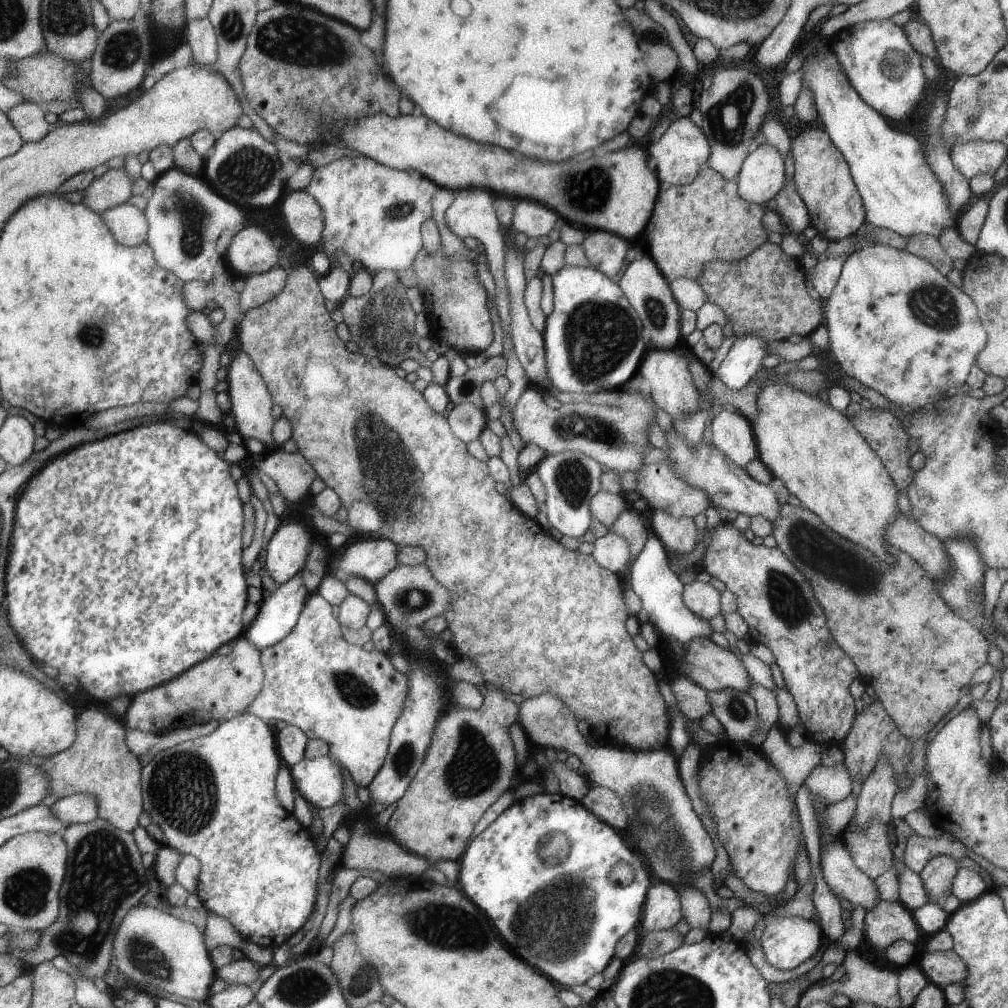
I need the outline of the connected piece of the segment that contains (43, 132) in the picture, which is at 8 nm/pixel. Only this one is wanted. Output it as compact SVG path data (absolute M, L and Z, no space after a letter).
M28 103L10 110L12 123L23 134L26 143L40 142L49 136L58 126L46 120L46 108L40 104Z

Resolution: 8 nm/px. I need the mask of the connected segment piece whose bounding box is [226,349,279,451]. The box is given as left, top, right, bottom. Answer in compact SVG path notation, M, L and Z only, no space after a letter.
M243 349L239 350L233 360L230 360L228 367L228 389L230 396L231 413L236 422L236 431L247 442L249 440L259 441L268 451L279 448L272 439L272 427L275 425L272 418L273 396L266 386L265 380L257 370L256 364Z

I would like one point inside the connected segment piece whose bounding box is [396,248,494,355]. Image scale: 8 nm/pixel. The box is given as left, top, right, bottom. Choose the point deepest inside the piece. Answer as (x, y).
(455, 302)

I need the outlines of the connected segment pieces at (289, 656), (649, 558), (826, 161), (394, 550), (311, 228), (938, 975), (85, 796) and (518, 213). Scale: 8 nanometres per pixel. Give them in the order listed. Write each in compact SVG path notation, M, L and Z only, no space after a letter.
M315 591L308 594L306 602L304 602L304 608L300 612L298 622L288 636L282 638L278 644L274 646L268 646L261 652L262 672L264 672L264 681L262 682L262 690L260 694L254 698L254 702L242 712L246 714L252 714L258 716L258 718L270 721L277 720L280 722L286 722L286 724L300 728L308 739L321 739L324 740L330 746L330 757L333 760L338 760L340 765L344 767L350 775L357 787L369 787L370 782L377 777L380 773L382 766L385 765L385 759L389 755L390 736L393 733L394 724L400 719L400 714L403 712L404 698L406 698L406 692L408 692L408 678L404 673L401 673L393 666L393 662L390 662L389 655L378 650L368 652L364 650L362 646L353 645L344 638L344 628L334 618L332 614L332 605L330 605L321 595L318 595Z
M649 528L648 540L644 549L636 556L636 560L629 567L630 586L640 598L642 609L648 614L663 646L667 647L670 640L678 640L678 644L685 649L694 638L709 638L714 630L706 618L700 617L686 607L684 602L685 585L679 579L670 561L670 554L652 529Z
M808 127L791 142L796 169L794 184L809 210L809 225L817 229L817 236L826 238L829 242L857 235L857 231L864 225L866 216L864 200L857 184L854 183L845 156L833 144L828 132Z
M388 538L354 542L344 550L344 554L330 560L327 572L344 583L350 576L362 577L375 587L386 574L399 566L398 548L400 546Z
M293 191L282 202L282 218L290 234L302 244L320 242L325 230L321 204L309 191Z
M948 951L925 952L920 954L920 968L929 981L944 988L953 983L964 982L968 978L966 962L954 952Z
M80 792L60 799L52 810L56 818L64 820L66 824L90 823L100 817L100 798L96 794Z
M520 199L514 207L512 226L516 232L527 234L529 238L540 238L548 234L558 220L559 214L534 199Z

